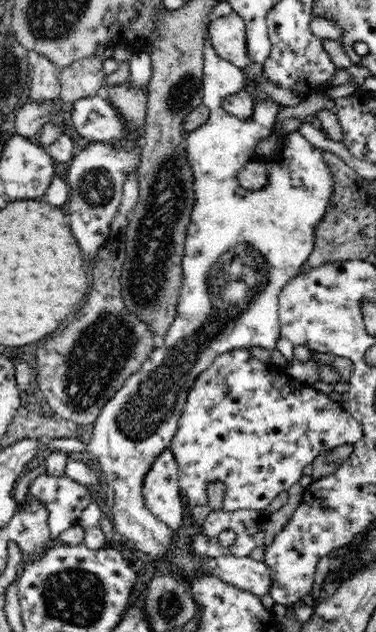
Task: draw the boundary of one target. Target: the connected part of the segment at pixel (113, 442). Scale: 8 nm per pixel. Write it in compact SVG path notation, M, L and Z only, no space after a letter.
M205 28L202 104L210 109L210 117L200 127L187 132L185 137L187 160L193 173L195 200L181 263L183 281L178 299L177 317L140 369L132 373L104 404L94 423L90 442L84 447L84 454L95 455L100 470L105 473L107 484L112 485L114 489L115 502L111 509L113 517L110 521L129 548L136 549L142 557L145 556L145 559L156 562L160 560L162 565L168 564L172 572L183 580L190 579L196 574L212 574L238 589L260 597L268 595L272 589L274 572L268 565L263 561L252 559L249 555L204 558L195 555L190 549L180 550L172 541L174 536L172 529L148 511L143 500L144 476L149 472L156 457L170 447L172 438L178 430L188 392L200 373L208 369L208 366L212 365L216 357L222 353L250 347L262 347L272 351L276 349L277 342L283 339L279 317L280 293L284 285L287 285L292 277L296 277L303 269L304 263L308 261L314 249L316 225L322 221L324 213L328 211L328 205L332 203L334 182L332 172L322 157L322 150L312 145L297 130L280 136L272 152L261 158L275 167L268 177L268 186L254 191L238 184L236 178L238 171L256 159L253 156L255 144L267 139L273 133L276 129L275 119L281 111L278 102L266 98L253 101L254 115L247 120L226 113L221 104L222 100L230 93L244 89L245 86L243 70L217 54Z

